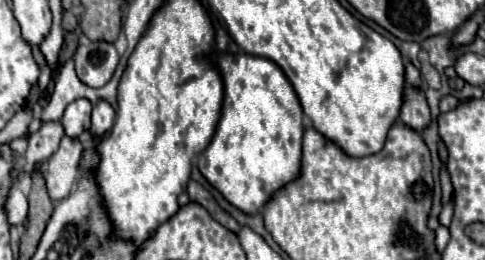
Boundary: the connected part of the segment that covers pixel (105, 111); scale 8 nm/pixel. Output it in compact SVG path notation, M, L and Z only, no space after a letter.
M100 100L98 104L94 104L90 132L96 136L96 140L98 140L98 136L102 136L102 132L112 128L114 116L116 116L116 112L114 112L114 108L110 104L106 104L106 100Z

